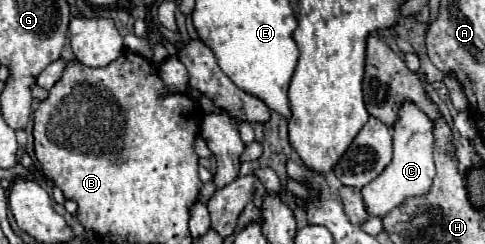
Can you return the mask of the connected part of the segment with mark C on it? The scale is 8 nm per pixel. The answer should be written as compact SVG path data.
M404 103L400 107L400 119L392 127L392 137L394 137L394 157L390 165L362 189L366 211L374 217L388 215L406 197L428 193L432 179L436 175L432 159L432 147L434 147L432 121L414 103Z

